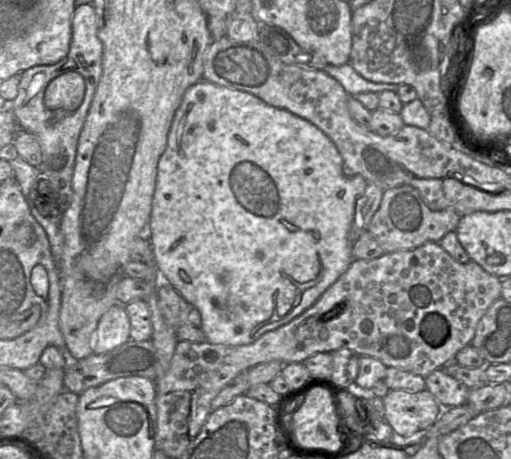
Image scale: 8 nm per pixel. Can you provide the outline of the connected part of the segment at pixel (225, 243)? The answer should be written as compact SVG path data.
M201 79L185 91L170 126L166 149L158 161L156 187L147 229L153 249L154 265L160 278L199 310L207 342L227 346L250 344L265 332L287 324L310 308L349 268L354 259L349 232L357 199L363 194L366 186L367 181L362 176L344 174L343 159L337 147L311 122L288 110L268 105L248 92Z

